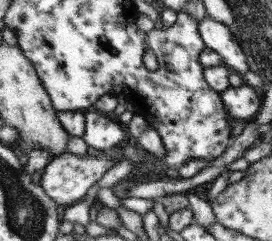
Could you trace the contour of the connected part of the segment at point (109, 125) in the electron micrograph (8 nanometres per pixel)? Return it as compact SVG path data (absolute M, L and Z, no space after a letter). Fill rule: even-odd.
M101 111L86 113L86 134L82 138L95 150L111 150L125 139L125 129L117 118Z

